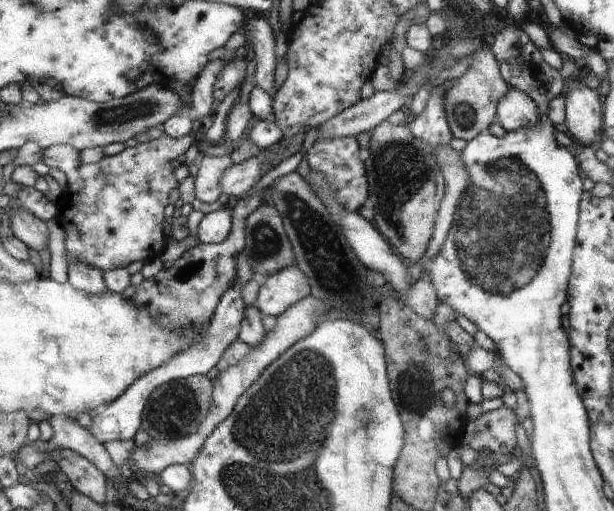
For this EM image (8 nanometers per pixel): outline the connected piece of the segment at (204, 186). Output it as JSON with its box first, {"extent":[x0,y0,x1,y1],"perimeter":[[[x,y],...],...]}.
{"extent":[193,156,233,203],"perimeter":[[[203,156],[199,170],[193,176],[196,198],[201,203],[225,200],[222,193],[221,178],[233,161],[230,156]]]}

